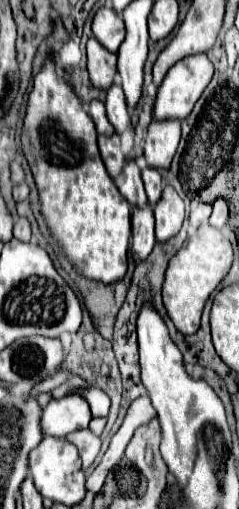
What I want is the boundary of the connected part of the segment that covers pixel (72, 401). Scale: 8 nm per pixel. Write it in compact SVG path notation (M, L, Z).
M81 394L63 396L59 400L51 400L41 416L43 432L49 436L65 438L69 432L83 430L89 426L91 408Z

